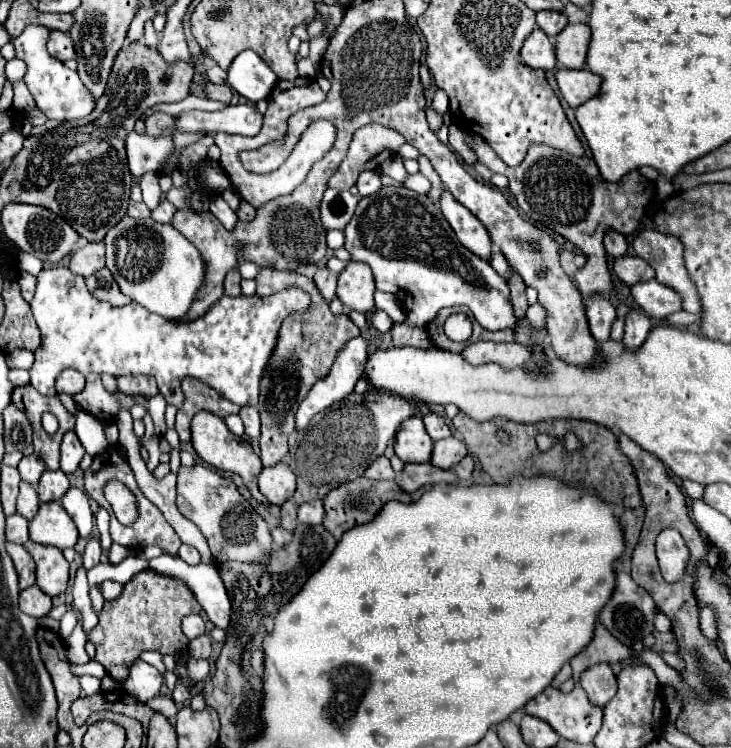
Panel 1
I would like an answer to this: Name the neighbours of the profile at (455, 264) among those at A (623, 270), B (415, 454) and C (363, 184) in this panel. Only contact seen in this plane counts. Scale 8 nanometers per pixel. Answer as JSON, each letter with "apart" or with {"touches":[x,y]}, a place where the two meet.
{"A":"apart","B":"apart","C":{"touches":[372,194]}}

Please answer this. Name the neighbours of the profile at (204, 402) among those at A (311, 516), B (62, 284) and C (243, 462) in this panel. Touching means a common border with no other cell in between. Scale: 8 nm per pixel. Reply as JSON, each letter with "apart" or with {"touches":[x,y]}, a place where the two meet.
{"A":"apart","B":{"touches":[209,386]},"C":{"touches":[195,415]}}

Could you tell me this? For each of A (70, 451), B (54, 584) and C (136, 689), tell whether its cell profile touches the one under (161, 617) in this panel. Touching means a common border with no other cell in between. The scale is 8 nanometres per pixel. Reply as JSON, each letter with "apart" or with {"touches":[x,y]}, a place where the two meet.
{"A":"apart","B":"apart","C":{"touches":[129,669]}}

